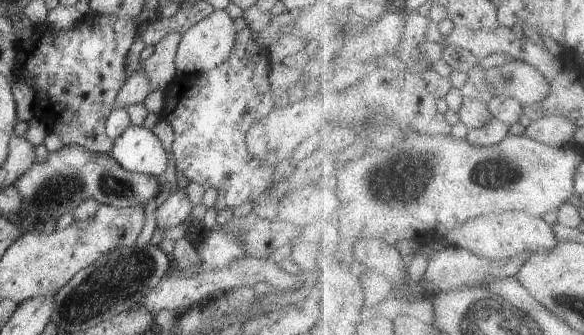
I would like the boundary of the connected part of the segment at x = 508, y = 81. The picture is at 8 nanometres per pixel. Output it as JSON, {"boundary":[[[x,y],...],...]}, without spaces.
{"boundary":[[[514,60],[503,66],[490,68],[487,71],[489,84],[497,91],[496,96],[516,96],[525,107],[535,107],[537,103],[551,96],[552,82],[540,69],[531,63]]]}

